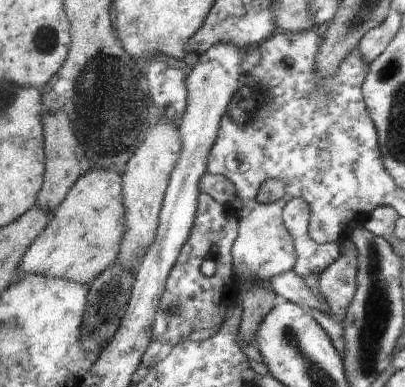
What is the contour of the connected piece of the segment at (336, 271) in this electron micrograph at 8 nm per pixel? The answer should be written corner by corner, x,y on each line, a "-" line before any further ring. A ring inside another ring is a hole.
350,238
339,245
341,254
338,259
319,273
319,290
324,296
329,313
343,319
355,294
359,261
355,244

